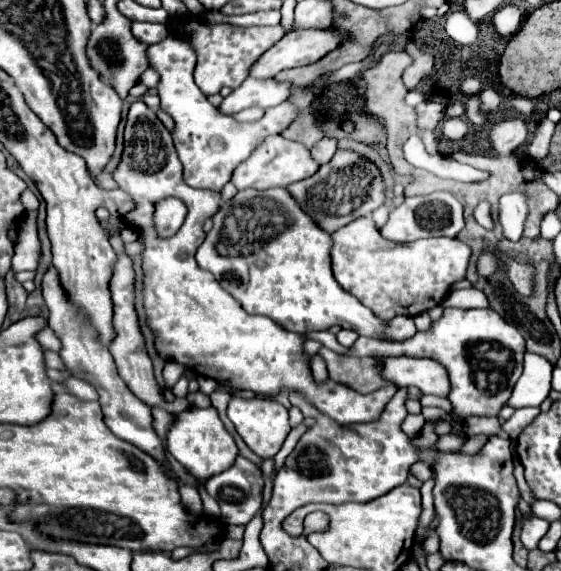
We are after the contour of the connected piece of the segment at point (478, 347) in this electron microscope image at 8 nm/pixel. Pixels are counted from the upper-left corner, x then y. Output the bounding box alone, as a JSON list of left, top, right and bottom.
[348,308,524,416]

